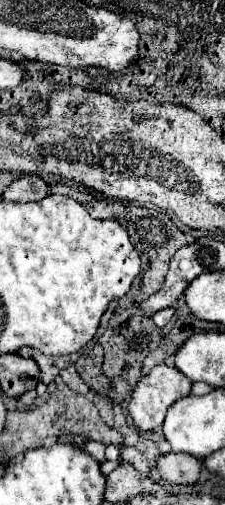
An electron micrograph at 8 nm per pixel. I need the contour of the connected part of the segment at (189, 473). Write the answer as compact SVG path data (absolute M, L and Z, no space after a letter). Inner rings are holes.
M163 454L157 458L155 464L159 476L171 484L195 484L197 478L197 458L189 454Z

